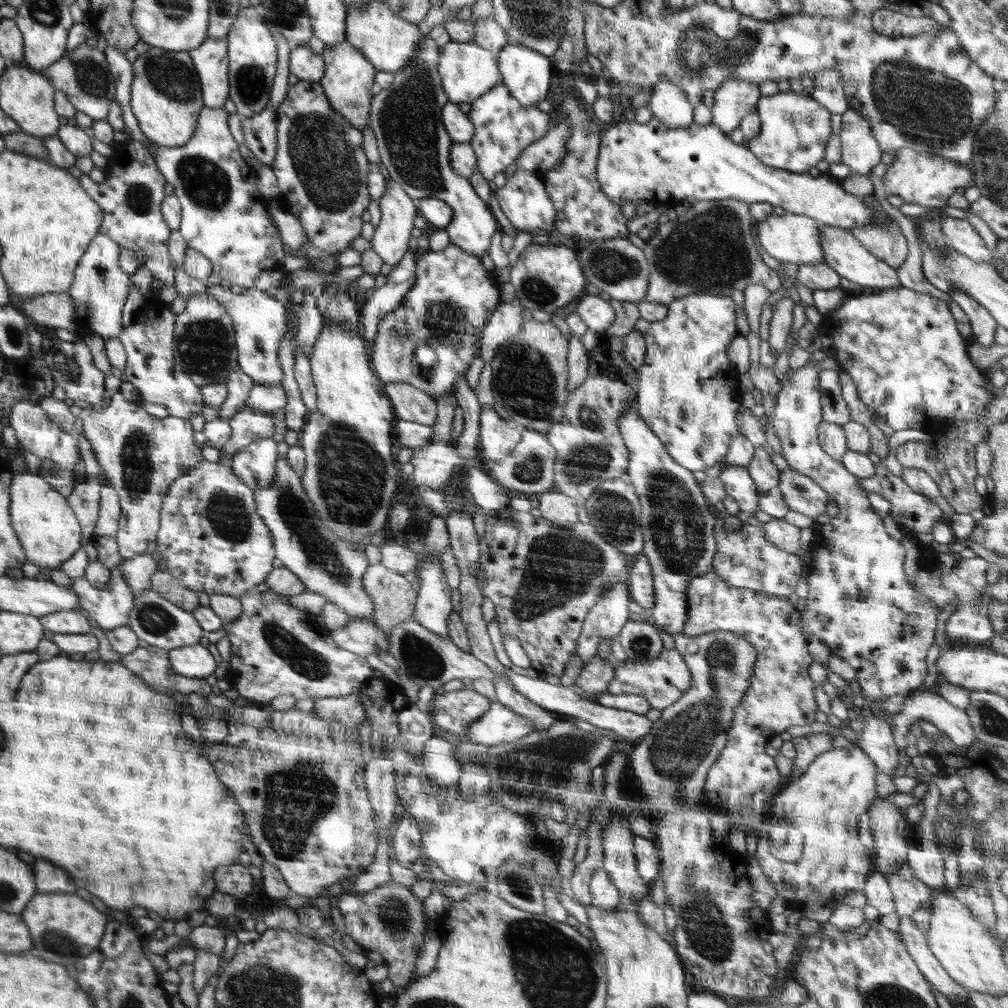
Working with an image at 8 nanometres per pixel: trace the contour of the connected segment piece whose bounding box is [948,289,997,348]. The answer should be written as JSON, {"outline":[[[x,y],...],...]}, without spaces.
{"outline":[[[949,290],[949,296],[964,310],[973,330],[972,341],[989,348],[995,345],[994,332],[997,322],[989,310],[961,290]]]}

